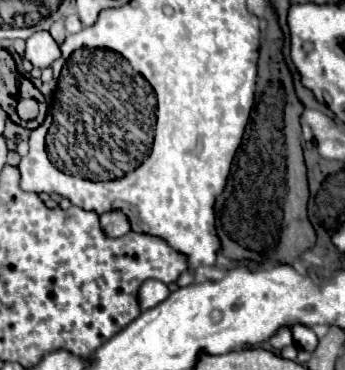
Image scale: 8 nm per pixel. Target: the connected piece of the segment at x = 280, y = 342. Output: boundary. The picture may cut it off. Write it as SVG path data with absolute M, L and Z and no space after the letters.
M289 328L279 330L279 334L275 334L275 338L269 340L269 344L271 344L275 350L281 350L281 348L285 348L285 346L291 346L291 344L293 344L291 330L289 330Z

